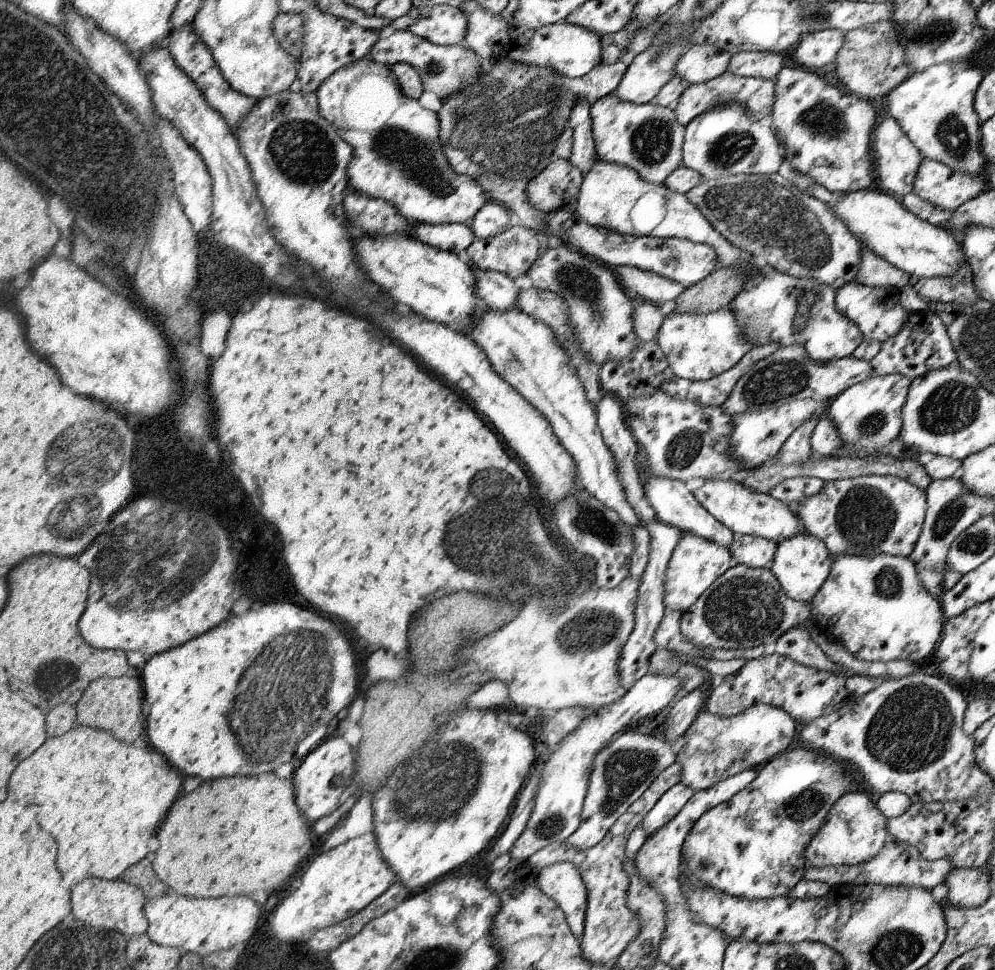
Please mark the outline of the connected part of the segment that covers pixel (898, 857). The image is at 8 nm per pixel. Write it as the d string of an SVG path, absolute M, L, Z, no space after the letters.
M889 835L886 840L886 846L876 857L872 857L869 861L864 861L860 865L832 867L832 870L826 874L826 878L822 878L822 872L820 872L820 878L816 878L818 870L814 870L812 872L814 878L803 876L789 892L788 896L795 899L815 899L826 896L832 887L838 885L849 885L851 887L865 884L882 886L908 885L932 890L938 884L943 884L951 868L952 861L948 858L935 861L926 860L912 843L897 841Z

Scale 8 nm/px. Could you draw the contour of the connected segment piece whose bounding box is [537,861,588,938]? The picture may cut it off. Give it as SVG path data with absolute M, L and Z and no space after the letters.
M561 861L541 867L538 886L557 903L568 919L569 926L577 938L585 929L587 911L587 888L580 869L570 861Z

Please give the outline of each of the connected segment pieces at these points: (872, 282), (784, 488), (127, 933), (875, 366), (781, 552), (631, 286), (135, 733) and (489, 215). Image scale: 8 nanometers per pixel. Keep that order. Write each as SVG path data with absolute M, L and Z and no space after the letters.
M864 248L864 257L860 258L860 268L854 281L862 283L862 286L899 291L910 278L907 272L880 258L870 248Z
M796 477L777 484L769 494L779 501L789 503L816 496L825 486L826 482L818 477Z
M94 877L81 882L73 890L73 912L76 918L104 931L119 932L127 940L147 932L149 922L144 916L144 910L142 910L146 903L141 887L127 883L122 878L109 881Z
M929 309L907 315L908 319L902 330L896 336L885 340L878 354L869 360L875 376L900 374L913 380L926 372L946 368L948 364L957 362L956 352L941 317Z
M804 532L795 534L777 544L769 569L773 571L782 590L790 598L808 603L822 590L822 586L830 582L834 568L833 559L821 539Z
M617 266L615 269L627 292L644 302L661 306L668 300L674 300L685 289L682 283L633 266Z
M136 672L130 676L96 679L85 692L77 707L79 708L78 725L114 731L125 743L134 744L144 735L146 717L143 714L143 686Z
M490 201L468 222L475 238L485 239L508 230L509 209L496 201Z

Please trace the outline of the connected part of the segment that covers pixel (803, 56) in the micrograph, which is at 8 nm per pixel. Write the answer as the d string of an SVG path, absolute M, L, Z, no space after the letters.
M826 29L802 38L798 48L788 56L800 66L816 70L834 62L844 42L846 42L844 31Z

